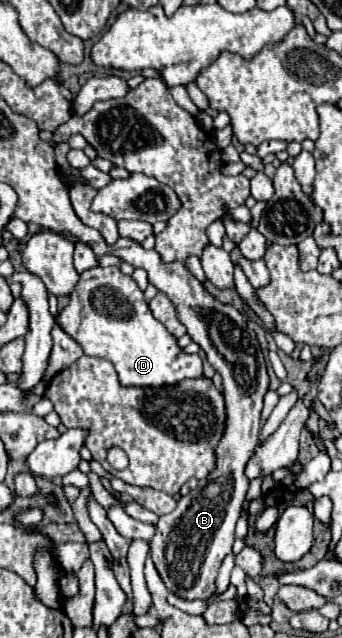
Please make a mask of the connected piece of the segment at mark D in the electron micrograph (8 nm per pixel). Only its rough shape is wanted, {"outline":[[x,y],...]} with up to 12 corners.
{"outline":[[119,267],[85,269],[57,323],[121,385],[203,377]]}

